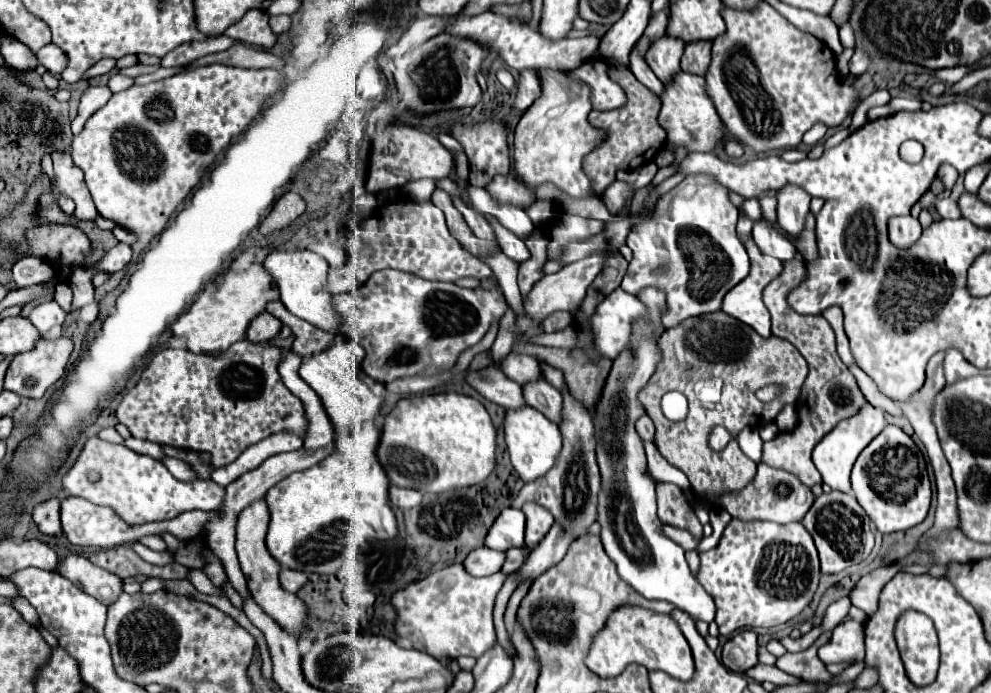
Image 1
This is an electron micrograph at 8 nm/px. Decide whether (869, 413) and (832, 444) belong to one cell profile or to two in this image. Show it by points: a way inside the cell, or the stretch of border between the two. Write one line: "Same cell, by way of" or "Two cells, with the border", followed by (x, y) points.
Same cell, by way of (851, 431)

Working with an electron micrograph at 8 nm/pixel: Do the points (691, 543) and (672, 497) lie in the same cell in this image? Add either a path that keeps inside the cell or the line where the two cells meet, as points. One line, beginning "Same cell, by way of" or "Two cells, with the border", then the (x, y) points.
Two cells, with the border (664, 524), (666, 524), (667, 526), (675, 526), (676, 528), (685, 529), (689, 531), (689, 533), (692, 533), (695, 537), (698, 537), (700, 540)

